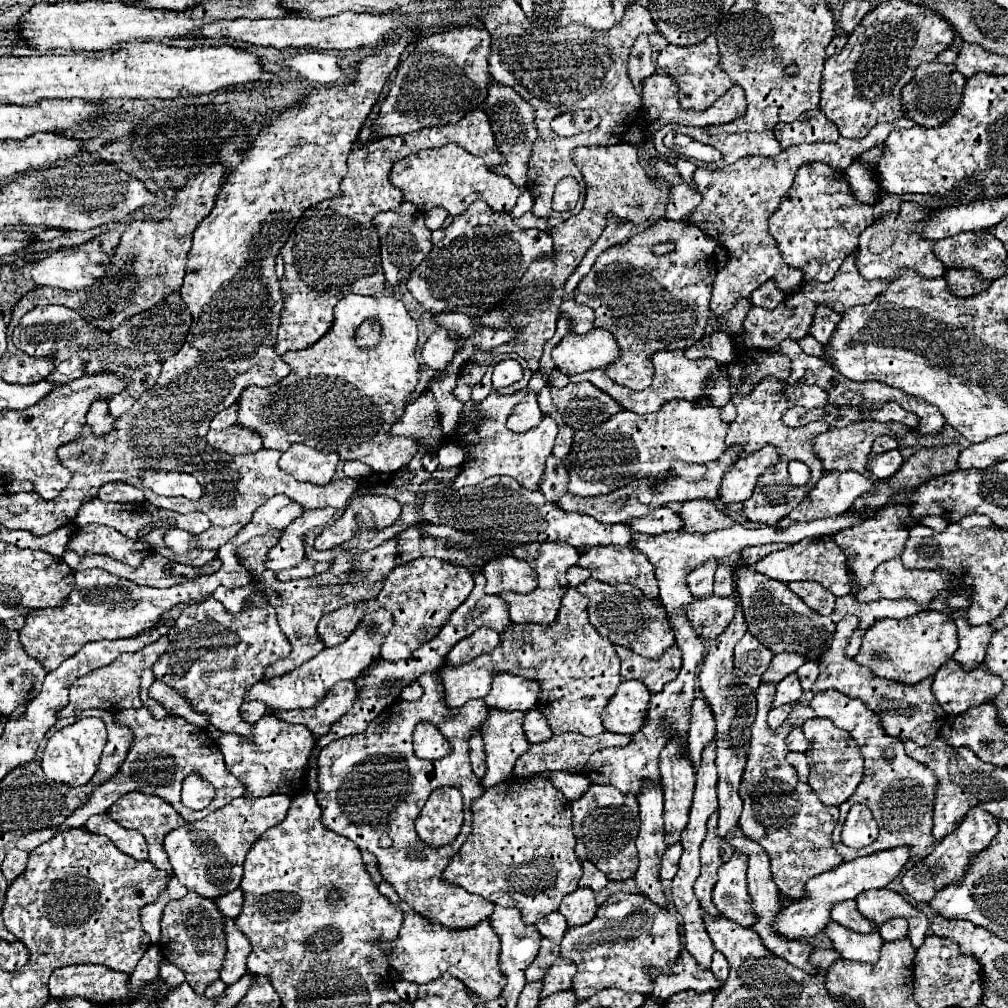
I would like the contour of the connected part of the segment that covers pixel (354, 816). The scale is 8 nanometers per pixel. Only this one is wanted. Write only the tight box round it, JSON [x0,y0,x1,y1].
[316,674,494,930]

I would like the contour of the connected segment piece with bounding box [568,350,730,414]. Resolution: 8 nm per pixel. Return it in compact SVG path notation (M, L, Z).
M660 350L656 354L652 354L652 366L656 368L656 374L654 374L654 382L652 386L648 386L648 390L640 390L640 392L634 392L634 390L628 390L616 382L612 382L612 378L608 378L608 374L604 374L604 368L596 368L596 370L588 370L588 372L580 372L580 374L568 374L568 380L570 382L582 382L582 380L588 380L592 382L596 388L600 388L602 392L610 394L616 402L620 402L622 408L630 410L630 412L636 412L636 414L648 414L648 412L656 412L660 410L660 406L664 406L664 402L670 402L674 398L680 398L680 400L698 400L700 396L708 396L714 406L722 408L730 402L730 382L728 382L728 376L724 378L718 378L714 382L714 386L710 386L708 390L702 388L704 384L704 378L716 370L720 364L714 362L714 360L708 360L708 358L702 358L702 360L686 360L684 358L684 350Z

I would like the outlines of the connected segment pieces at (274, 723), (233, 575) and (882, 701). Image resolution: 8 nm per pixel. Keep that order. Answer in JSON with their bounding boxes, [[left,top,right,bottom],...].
[[216,714,316,798],[20,496,304,670],[812,615,946,746]]

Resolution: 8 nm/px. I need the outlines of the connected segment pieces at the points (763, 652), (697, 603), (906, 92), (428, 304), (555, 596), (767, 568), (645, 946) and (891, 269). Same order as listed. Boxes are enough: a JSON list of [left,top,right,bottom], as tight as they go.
[[734,632,772,690],[688,596,736,640],[902,62,966,128],[406,200,556,318],[502,542,580,624],[754,536,850,596],[560,892,682,1000],[856,204,946,280]]

